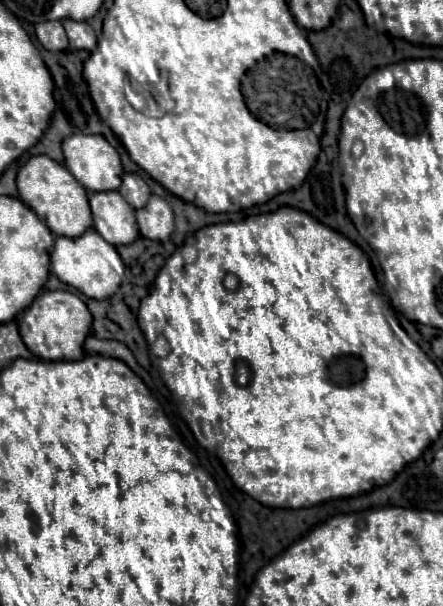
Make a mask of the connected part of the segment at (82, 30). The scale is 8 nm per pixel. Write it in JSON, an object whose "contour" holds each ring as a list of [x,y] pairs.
{"contour":[[[63,19],[61,21],[67,37],[69,37],[69,47],[71,49],[87,49],[93,51],[97,47],[97,37],[95,31],[91,29],[89,23],[85,21],[73,21],[73,19]]]}

